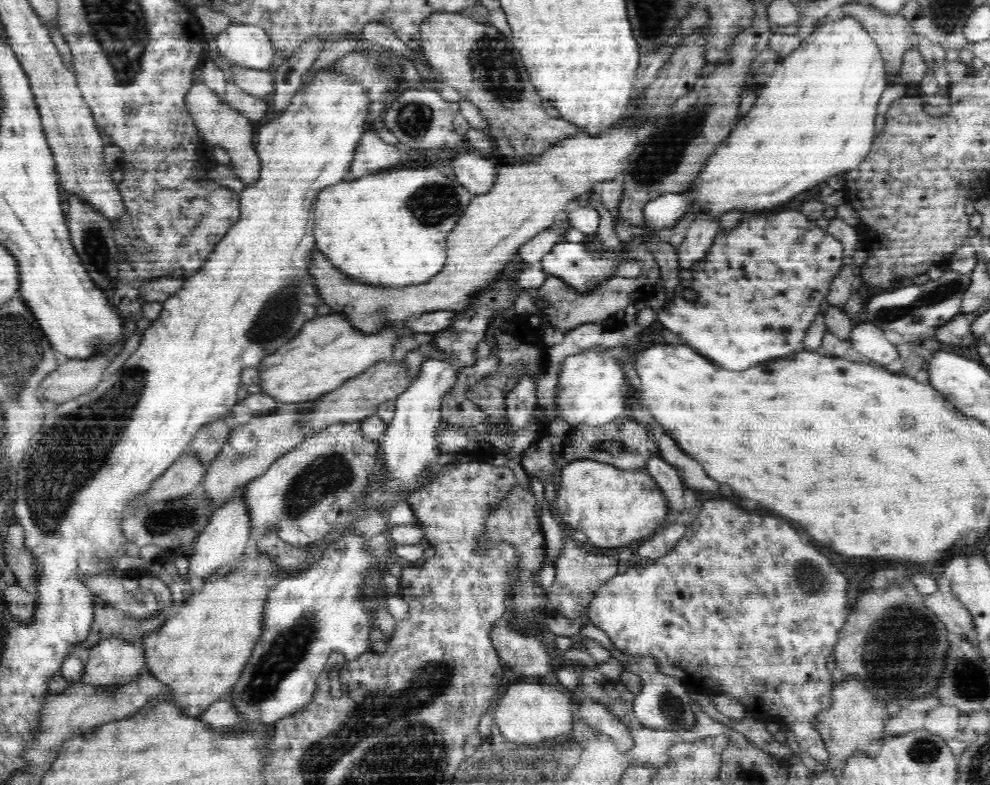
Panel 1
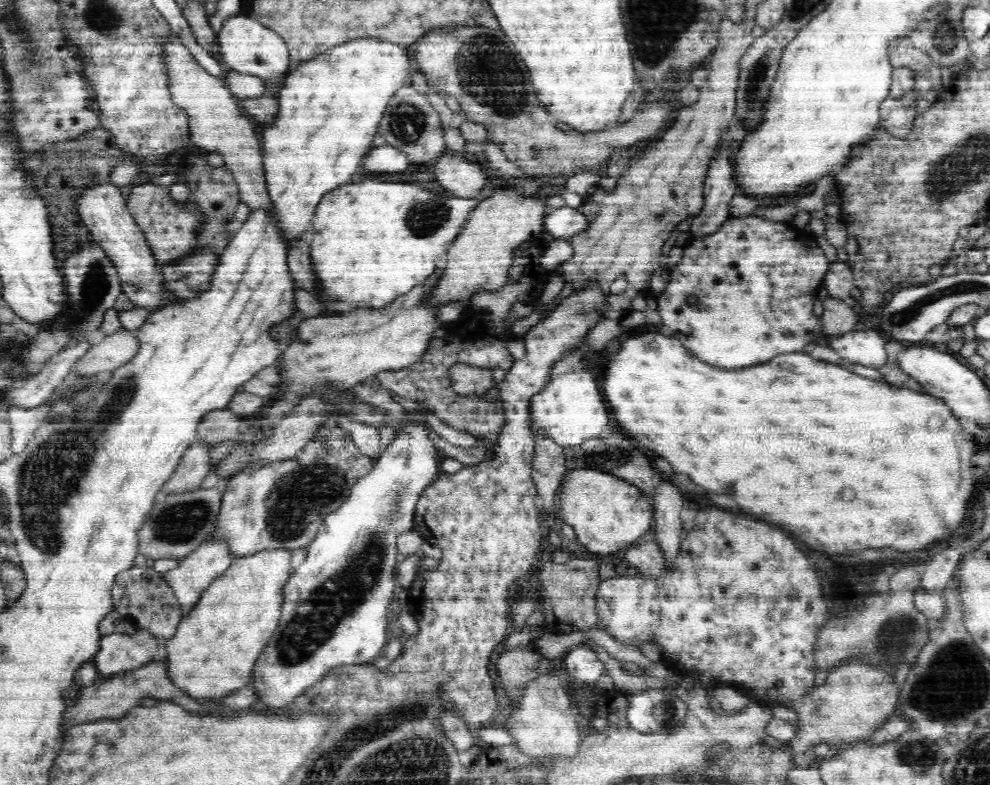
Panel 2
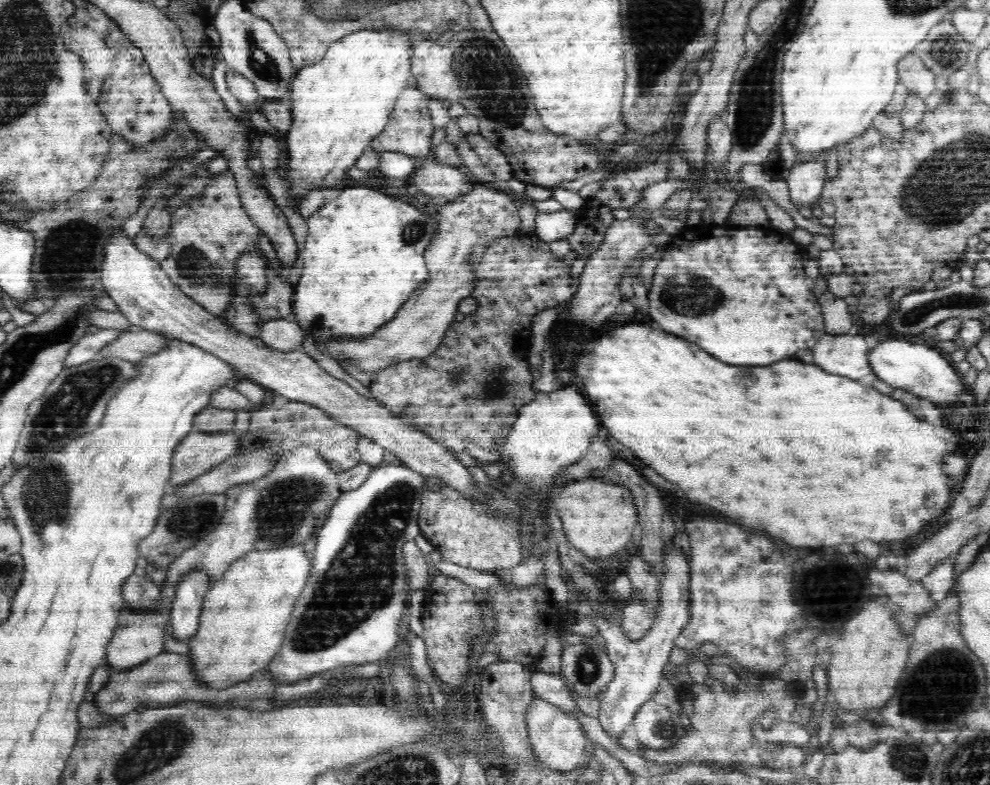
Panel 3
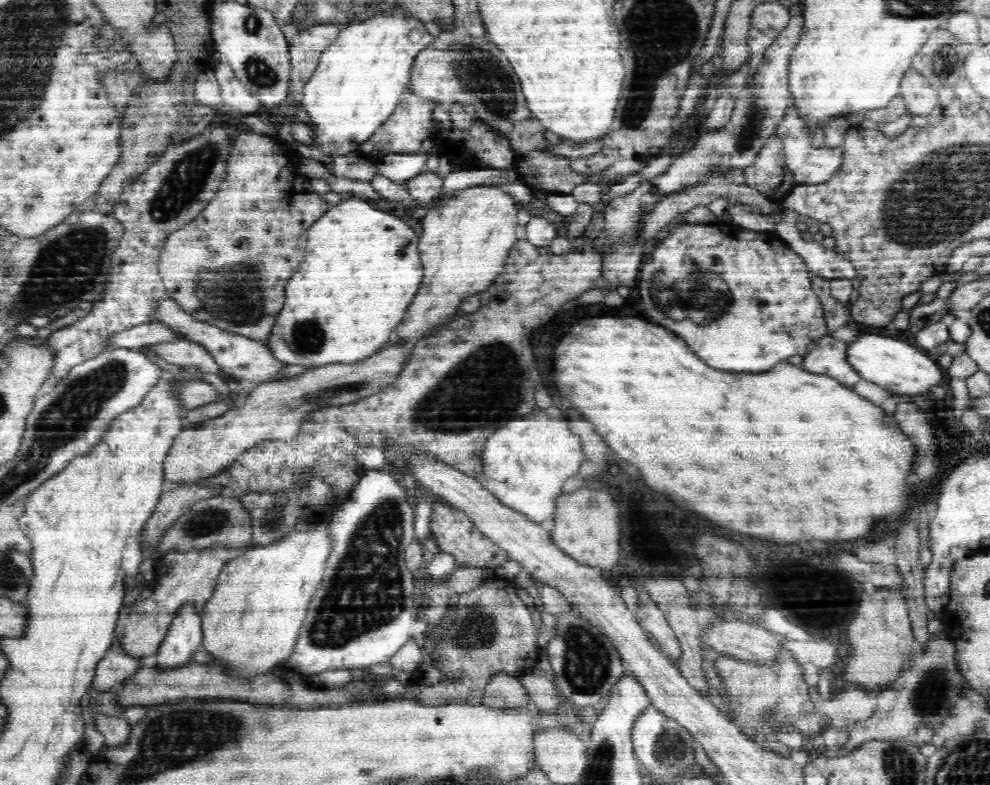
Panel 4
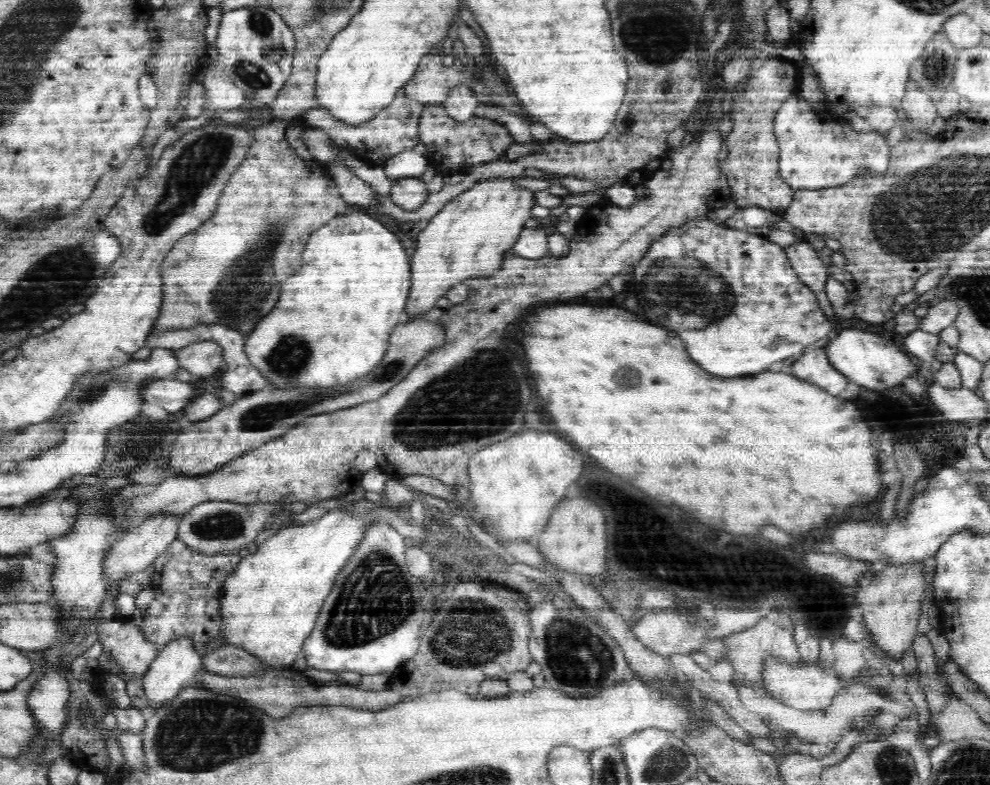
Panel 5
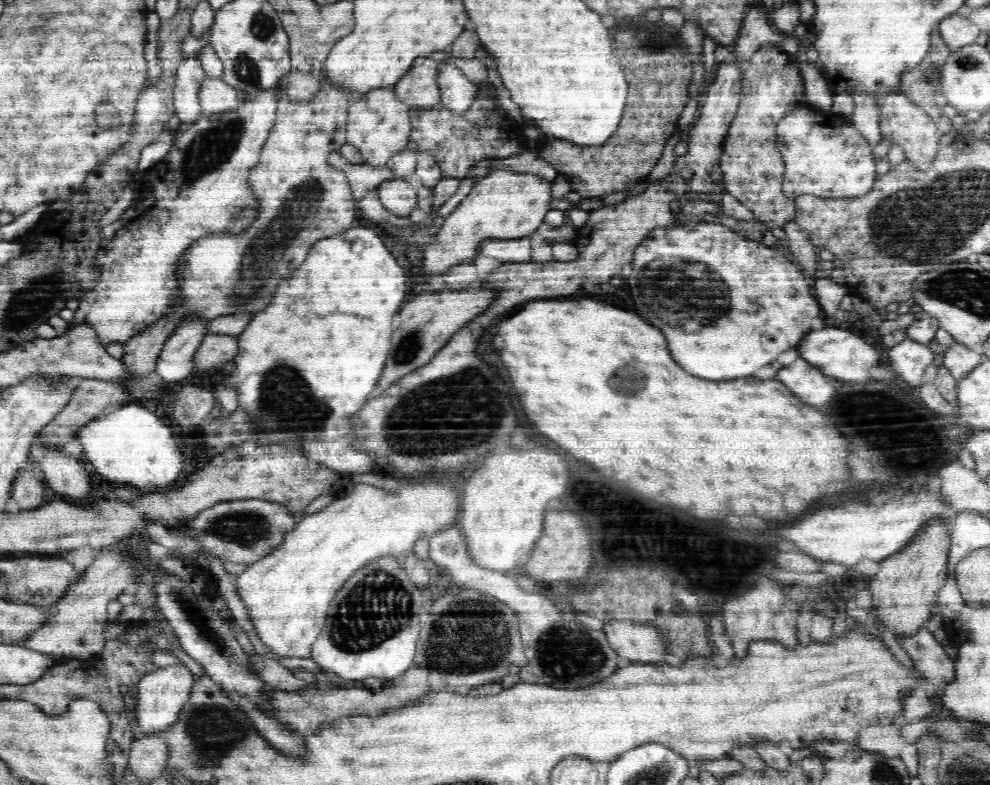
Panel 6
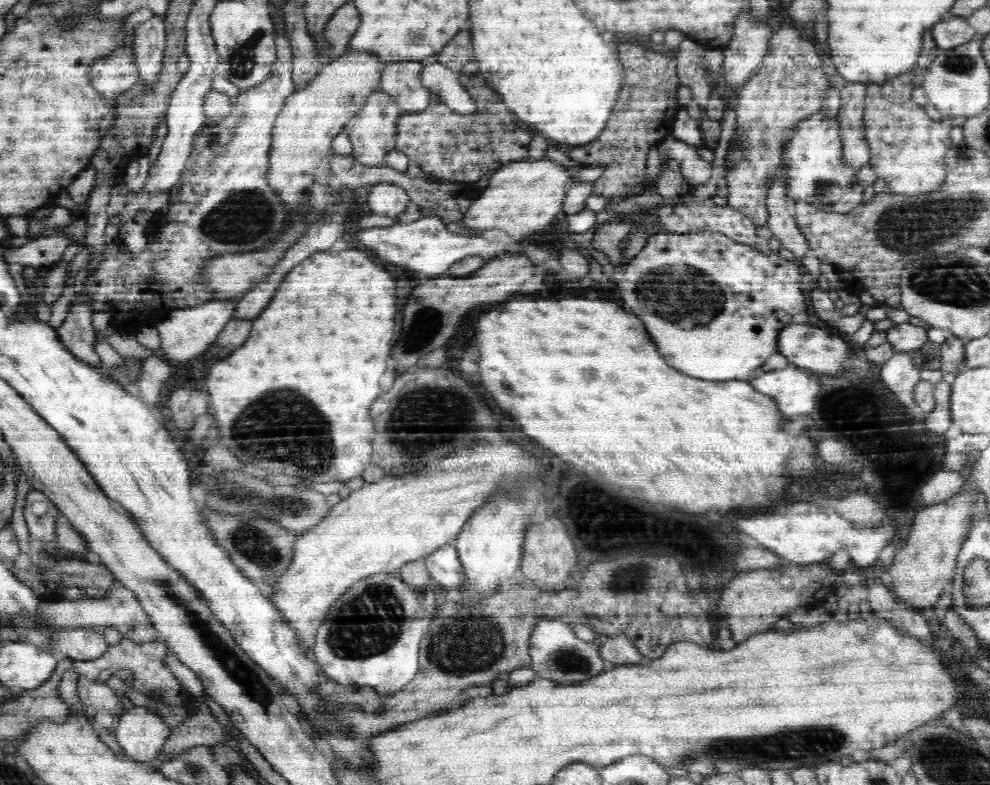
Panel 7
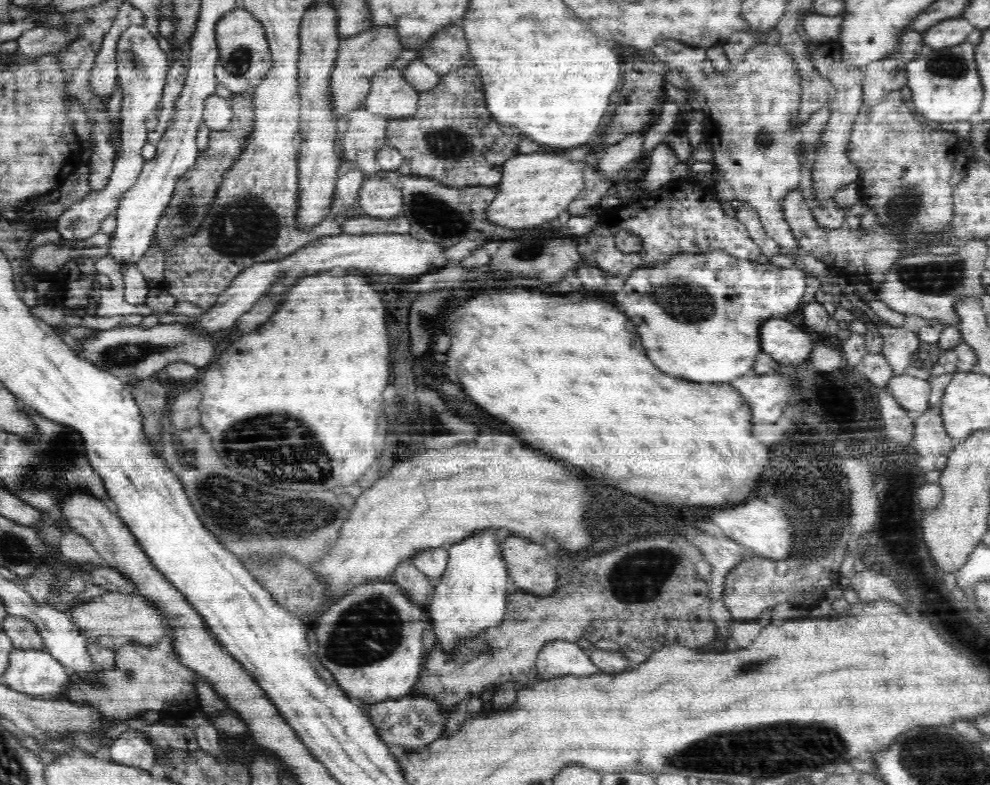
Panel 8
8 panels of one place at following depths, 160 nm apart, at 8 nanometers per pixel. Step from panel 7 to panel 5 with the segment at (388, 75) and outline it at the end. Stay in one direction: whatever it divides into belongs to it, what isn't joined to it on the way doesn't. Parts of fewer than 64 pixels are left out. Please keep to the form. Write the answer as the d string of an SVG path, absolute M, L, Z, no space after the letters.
M426 54L418 64L418 70L402 88L402 93L406 98L421 103L422 105L440 105L446 101L449 96L449 90L457 88L458 85L466 85L467 88L474 91L474 96L481 104L486 106L500 106L507 112L514 112L514 115L520 114L522 108L514 96L514 88L506 82L504 76L498 74L498 70L484 60L484 56L474 56L468 64L452 64L444 66L444 60L440 55Z

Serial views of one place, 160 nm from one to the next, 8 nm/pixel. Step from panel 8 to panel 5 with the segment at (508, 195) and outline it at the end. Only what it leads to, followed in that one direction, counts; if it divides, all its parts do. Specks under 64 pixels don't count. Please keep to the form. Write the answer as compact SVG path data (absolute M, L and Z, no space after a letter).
M504 177L479 180L446 203L417 237L416 254L411 256L413 277L404 314L408 314L410 320L421 317L430 308L436 308L436 300L440 300L453 284L468 283L474 277L496 273L528 218L532 217L534 205L534 191Z

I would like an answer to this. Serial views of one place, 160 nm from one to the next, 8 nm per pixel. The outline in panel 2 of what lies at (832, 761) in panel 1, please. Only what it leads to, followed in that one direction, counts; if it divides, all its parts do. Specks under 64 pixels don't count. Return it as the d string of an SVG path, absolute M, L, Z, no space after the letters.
M848 660L829 671L826 682L815 688L809 697L798 697L794 701L778 701L779 708L793 708L793 714L800 714L796 724L798 736L792 742L784 743L783 749L792 753L804 753L812 744L826 744L833 753L846 745L868 740L886 721L888 714L896 710L900 684L886 669L874 668L866 661Z

